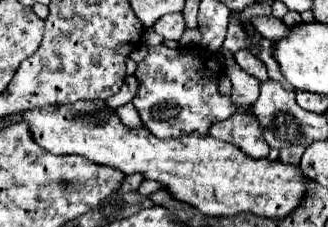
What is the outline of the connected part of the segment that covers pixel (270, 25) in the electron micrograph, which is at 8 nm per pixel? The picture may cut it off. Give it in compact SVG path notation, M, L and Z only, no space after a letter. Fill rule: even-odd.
M260 16L253 17L251 19L251 23L264 38L278 41L278 39L283 39L288 36L288 27L282 22L282 20L278 20L274 16Z

